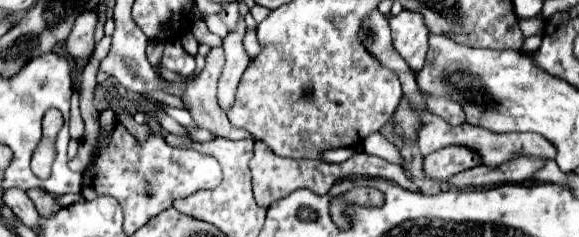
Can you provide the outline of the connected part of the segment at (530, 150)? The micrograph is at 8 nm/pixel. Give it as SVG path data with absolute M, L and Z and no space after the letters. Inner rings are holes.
M423 110L421 114L423 118L423 130L419 134L419 150L421 150L421 156L427 156L435 150L441 150L441 148L447 148L447 146L463 146L463 148L469 148L471 152L475 152L483 164L487 166L499 166L503 164L505 160L511 160L513 156L543 156L547 160L551 160L555 156L555 146L543 138L541 134L533 134L533 132L507 132L507 134L495 134L491 130L485 130L485 128L479 128L479 126L471 126L471 124L459 124L459 126L451 126L447 124L445 120L439 120L439 116L431 116L429 112Z

